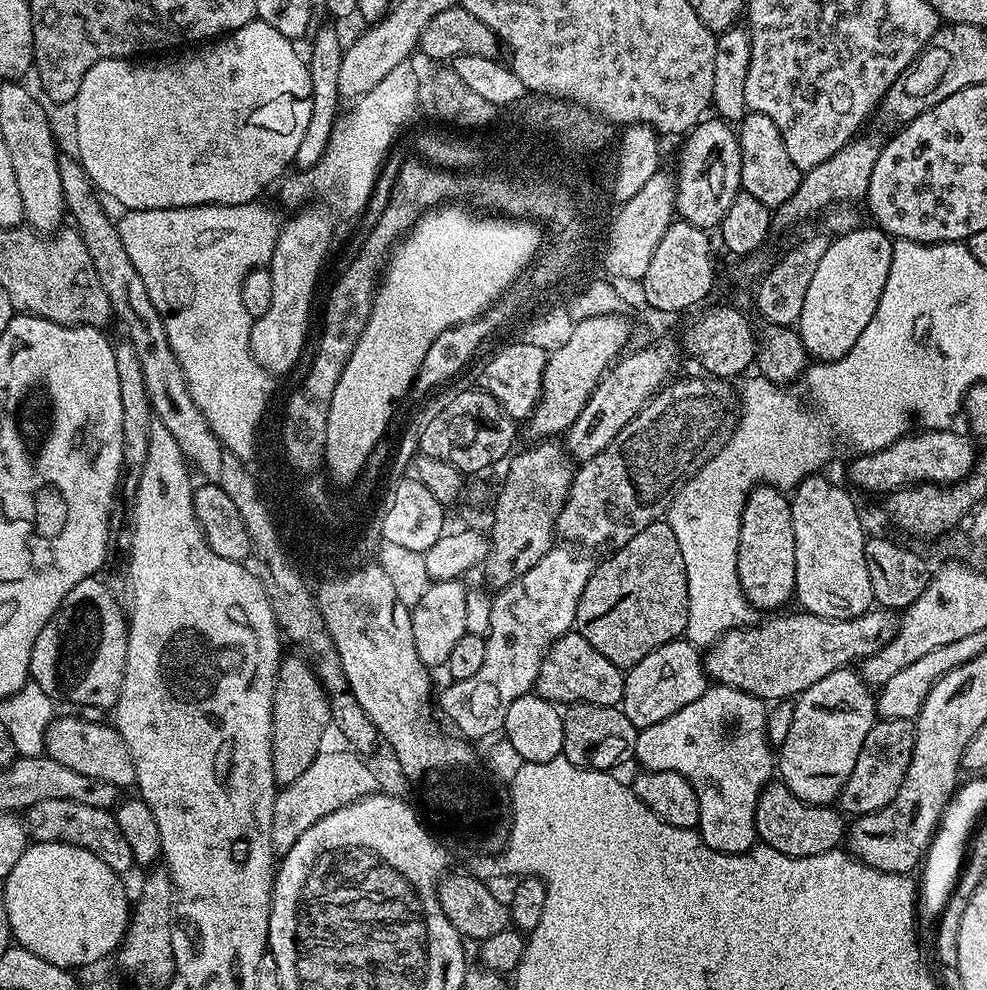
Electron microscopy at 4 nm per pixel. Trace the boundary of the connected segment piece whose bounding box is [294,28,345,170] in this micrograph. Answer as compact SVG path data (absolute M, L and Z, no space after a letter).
M324 28L312 40L312 53L307 53L306 63L310 70L310 86L312 87L312 109L310 122L306 122L306 134L302 134L302 142L298 142L298 154L294 164L297 169L307 170L326 153L327 143L330 142L331 131L337 116L342 111L340 104L340 84L342 85L342 58L345 45L340 44L340 36L332 28Z

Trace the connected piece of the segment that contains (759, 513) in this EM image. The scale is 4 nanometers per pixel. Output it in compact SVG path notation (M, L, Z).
M758 486L749 493L748 501L744 504L744 512L740 514L740 533L738 534L738 582L745 601L756 608L768 608L764 610L776 610L779 604L784 604L793 599L796 590L796 563L794 562L794 522L792 521L792 505L789 497L779 488Z

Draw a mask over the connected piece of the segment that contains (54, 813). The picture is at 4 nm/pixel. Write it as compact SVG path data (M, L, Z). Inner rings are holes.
M50 798L46 802L38 802L26 809L26 827L27 830L34 830L31 839L36 842L38 842L40 830L46 832L46 828L56 828L56 830L60 830L60 844L73 844L90 850L90 854L102 858L102 862L106 862L106 866L110 866L121 874L133 871L130 845L126 843L126 838L118 826L115 815L107 808L95 808L86 806L82 802Z

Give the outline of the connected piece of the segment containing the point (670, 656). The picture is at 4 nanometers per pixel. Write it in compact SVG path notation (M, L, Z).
M681 638L658 646L658 650L646 654L646 658L642 658L624 672L624 696L619 702L619 707L626 714L626 718L630 718L630 722L637 730L646 726L654 726L654 722L662 722L662 718L670 718L670 714L678 714L678 710L682 710L682 706L690 706L690 702L702 698L702 694L710 687L701 657L695 656L691 646L685 642L687 641Z

